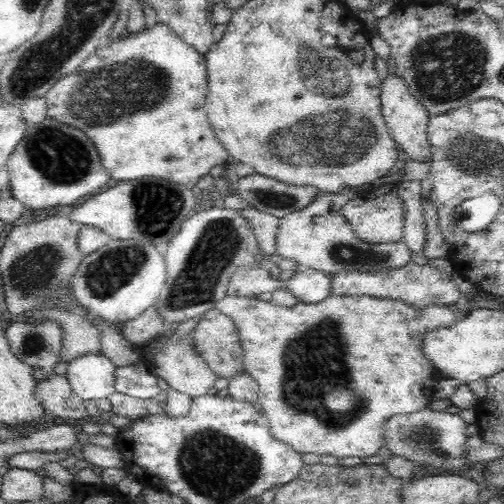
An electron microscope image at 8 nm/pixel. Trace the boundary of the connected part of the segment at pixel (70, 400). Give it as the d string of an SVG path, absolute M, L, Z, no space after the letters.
M54 374L46 380L39 381L32 397L36 397L36 400L44 405L44 410L49 416L93 419L86 412L84 400L72 391L66 377Z

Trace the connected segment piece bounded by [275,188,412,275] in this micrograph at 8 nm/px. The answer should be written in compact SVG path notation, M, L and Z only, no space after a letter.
M360 188L342 193L319 194L306 208L286 214L278 224L276 253L283 259L292 260L303 268L312 268L322 272L336 274L340 270L358 272L376 272L376 270L394 270L412 263L411 251L403 241L385 244L369 244L359 240L348 221L340 215L342 206L354 200Z

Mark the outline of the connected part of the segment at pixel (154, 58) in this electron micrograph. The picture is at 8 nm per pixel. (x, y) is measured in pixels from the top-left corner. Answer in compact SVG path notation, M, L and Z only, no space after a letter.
M158 22L151 28L143 27L142 30L127 33L125 37L114 40L112 44L103 44L98 47L80 66L68 77L62 77L55 85L45 94L46 104L48 107L48 117L72 126L78 130L84 131L92 139L92 145L98 149L100 161L104 165L104 169L108 170L110 178L114 180L136 180L136 178L164 178L169 182L182 184L188 189L192 189L198 183L200 177L208 175L213 166L230 162L228 151L220 144L216 138L216 133L209 123L206 114L206 96L208 94L207 87L207 70L204 55L196 52L194 47L188 46L168 25Z

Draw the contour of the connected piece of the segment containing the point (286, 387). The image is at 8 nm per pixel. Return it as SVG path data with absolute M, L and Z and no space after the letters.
M331 294L326 300L318 303L304 304L302 301L299 301L295 306L285 308L278 306L274 301L262 301L258 298L244 295L225 295L222 300L216 302L216 309L221 314L228 316L235 323L236 329L238 329L238 338L244 355L245 372L259 384L258 404L261 405L261 412L266 417L270 433L274 435L274 438L288 443L293 450L302 455L306 453L314 453L320 456L325 454L338 459L348 457L359 457L362 459L374 456L378 454L380 447L384 444L384 437L382 437L384 422L390 416L424 410L426 409L426 404L433 399L434 384L436 384L440 376L436 367L432 367L430 361L420 351L424 332L426 330L451 328L460 319L460 314L451 306L446 307L434 304L429 306L428 309L418 311L400 300L372 298L371 296L341 297Z

